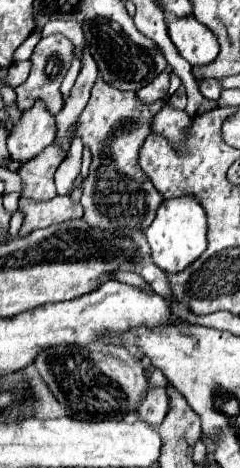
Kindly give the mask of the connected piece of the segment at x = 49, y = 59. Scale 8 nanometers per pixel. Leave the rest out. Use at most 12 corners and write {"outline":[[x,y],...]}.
{"outline":[[60,34],[42,38],[32,70],[16,88],[20,110],[44,100],[62,108],[60,84],[74,44]]}

